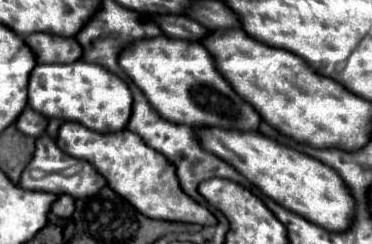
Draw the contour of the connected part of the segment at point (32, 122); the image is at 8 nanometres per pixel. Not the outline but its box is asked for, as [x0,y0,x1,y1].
[16,107,48,137]

